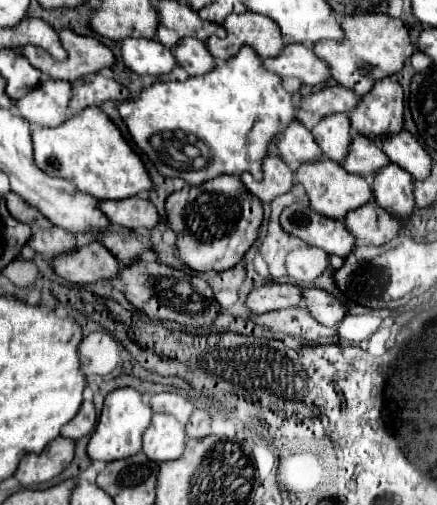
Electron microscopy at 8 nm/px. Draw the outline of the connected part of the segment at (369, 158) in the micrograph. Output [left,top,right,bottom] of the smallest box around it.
[343,134,389,176]

